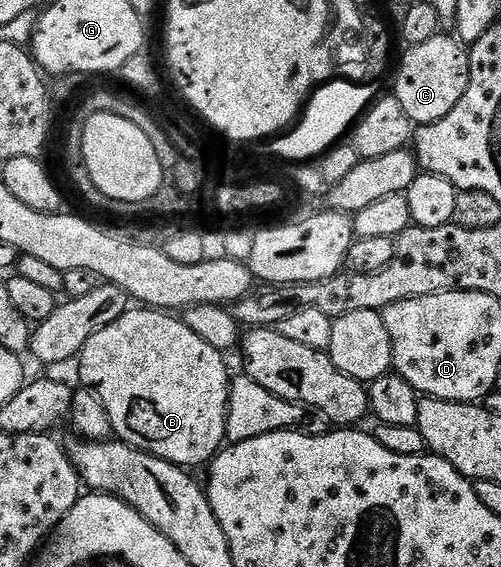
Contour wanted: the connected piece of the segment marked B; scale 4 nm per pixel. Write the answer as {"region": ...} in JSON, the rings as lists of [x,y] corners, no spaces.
{"region":[[[130,309],[123,313],[123,317],[119,317],[111,325],[101,327],[92,337],[85,342],[79,356],[79,364],[81,363],[81,379],[86,388],[94,391],[99,397],[99,401],[103,405],[103,409],[107,413],[107,417],[113,426],[113,435],[122,443],[129,443],[132,447],[138,447],[140,451],[150,451],[155,457],[166,459],[169,463],[174,463],[177,467],[186,469],[194,469],[200,463],[206,464],[218,451],[221,450],[226,442],[225,434],[225,418],[229,412],[229,385],[231,382],[231,374],[229,375],[229,367],[225,364],[226,356],[222,352],[217,351],[211,345],[207,345],[207,341],[203,341],[203,337],[199,337],[199,333],[191,333],[191,329],[187,329],[184,318],[175,316],[173,313],[166,313],[161,309]]]}

